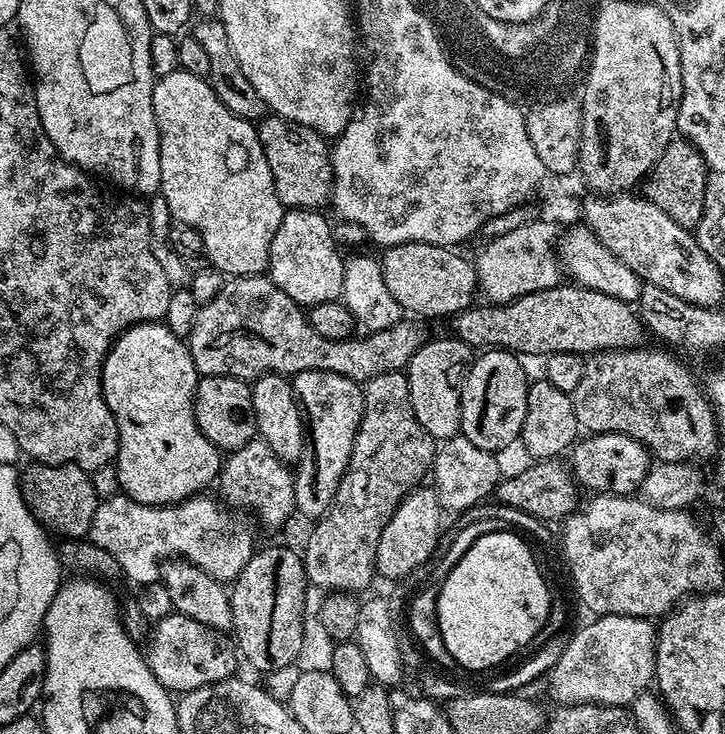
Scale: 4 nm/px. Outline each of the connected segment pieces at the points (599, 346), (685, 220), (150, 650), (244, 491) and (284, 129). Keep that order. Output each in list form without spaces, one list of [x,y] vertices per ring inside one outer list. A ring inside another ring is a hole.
[[[561,282],[546,290],[534,290],[534,294],[520,296],[508,304],[480,302],[456,313],[451,321],[455,339],[461,340],[473,350],[507,350],[521,357],[543,358],[559,352],[609,352],[612,348],[638,348],[645,343],[646,329],[637,309],[629,301],[619,300],[610,294],[584,288],[580,284]]]
[[[674,138],[666,146],[666,150],[662,150],[658,162],[654,162],[642,192],[646,199],[657,204],[662,210],[666,210],[666,214],[670,214],[670,218],[674,218],[678,226],[695,230],[702,218],[702,210],[706,202],[707,177],[708,167],[700,151],[690,141]]]
[[[173,611],[172,615],[155,621],[146,645],[146,659],[154,678],[158,678],[162,687],[168,689],[169,693],[183,694],[229,679],[235,673],[232,671],[236,668],[236,660],[238,661],[238,648],[227,631],[211,628],[202,622],[194,622],[194,618],[186,618],[182,613]]]
[[[251,440],[236,452],[227,453],[218,477],[219,484],[220,492],[225,496],[223,499],[233,509],[256,508],[261,522],[272,528],[282,527],[288,515],[293,515],[296,506],[293,469],[276,457],[265,440]]]
[[[275,114],[265,115],[264,119],[259,121],[256,133],[262,142],[266,163],[270,165],[270,174],[274,174],[274,190],[285,209],[323,209],[332,199],[332,158],[329,141],[314,129]]]

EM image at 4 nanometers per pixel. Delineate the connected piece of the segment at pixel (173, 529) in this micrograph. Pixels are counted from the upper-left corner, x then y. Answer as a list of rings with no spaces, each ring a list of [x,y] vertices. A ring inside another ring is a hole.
[[[117,494],[97,503],[90,539],[102,550],[106,550],[106,554],[110,554],[114,562],[118,562],[121,573],[125,577],[128,575],[136,586],[157,583],[162,576],[164,561],[173,558],[190,561],[194,566],[206,570],[206,574],[210,574],[215,580],[231,582],[244,569],[246,562],[250,562],[254,545],[252,545],[252,532],[240,517],[243,515],[237,514],[223,503],[220,504],[215,504],[208,494],[191,496],[179,504],[143,504],[134,502],[123,494]]]

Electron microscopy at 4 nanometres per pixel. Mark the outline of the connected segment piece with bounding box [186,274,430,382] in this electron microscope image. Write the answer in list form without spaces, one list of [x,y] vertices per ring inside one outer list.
[[[267,275],[234,276],[225,279],[222,290],[218,290],[210,302],[200,306],[198,318],[194,318],[194,326],[186,337],[186,343],[200,376],[229,376],[251,382],[257,376],[265,376],[267,372],[278,372],[281,376],[291,378],[298,372],[322,370],[342,374],[357,382],[366,382],[370,378],[378,378],[378,374],[404,372],[407,369],[408,359],[430,339],[429,333],[424,333],[415,323],[419,324],[415,319],[403,318],[396,325],[361,334],[360,337],[357,335],[347,340],[322,338],[322,334],[310,326],[307,311],[282,294],[282,290],[278,290],[278,286],[274,286]]]

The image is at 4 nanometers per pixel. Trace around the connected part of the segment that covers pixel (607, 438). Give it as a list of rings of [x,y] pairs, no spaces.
[[[598,432],[577,439],[570,449],[571,456],[570,471],[577,485],[589,488],[592,494],[633,495],[654,464],[648,445],[617,432]]]

